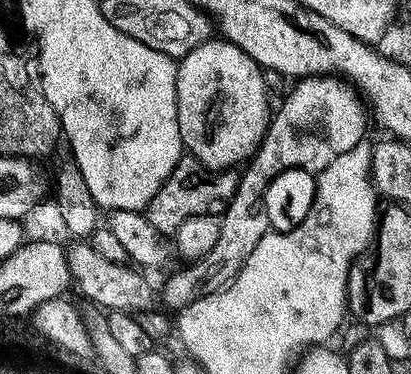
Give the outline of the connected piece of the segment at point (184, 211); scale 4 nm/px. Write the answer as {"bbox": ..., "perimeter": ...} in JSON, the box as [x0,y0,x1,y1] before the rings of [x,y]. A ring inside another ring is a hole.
{"bbox":[147,156,240,236],"perimeter":[[[182,156],[175,164],[171,176],[155,192],[155,196],[149,201],[147,207],[147,217],[149,223],[153,225],[161,234],[172,236],[183,224],[183,220],[188,220],[190,216],[207,216],[216,214],[218,216],[225,213],[229,207],[231,196],[235,196],[235,188],[239,188],[240,173],[236,169],[225,169],[214,173],[210,182],[201,182],[203,167],[199,159],[192,156]]]}

